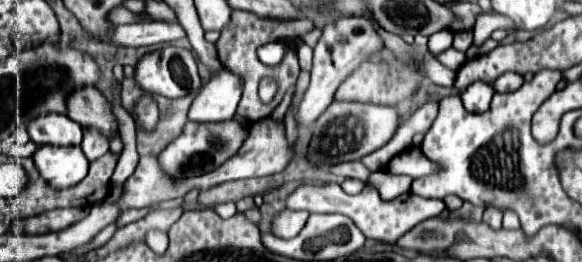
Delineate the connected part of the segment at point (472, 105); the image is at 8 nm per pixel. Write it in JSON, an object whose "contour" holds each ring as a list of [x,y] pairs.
{"contour":[[[472,83],[460,97],[470,113],[484,113],[490,107],[494,87],[490,83]]]}

